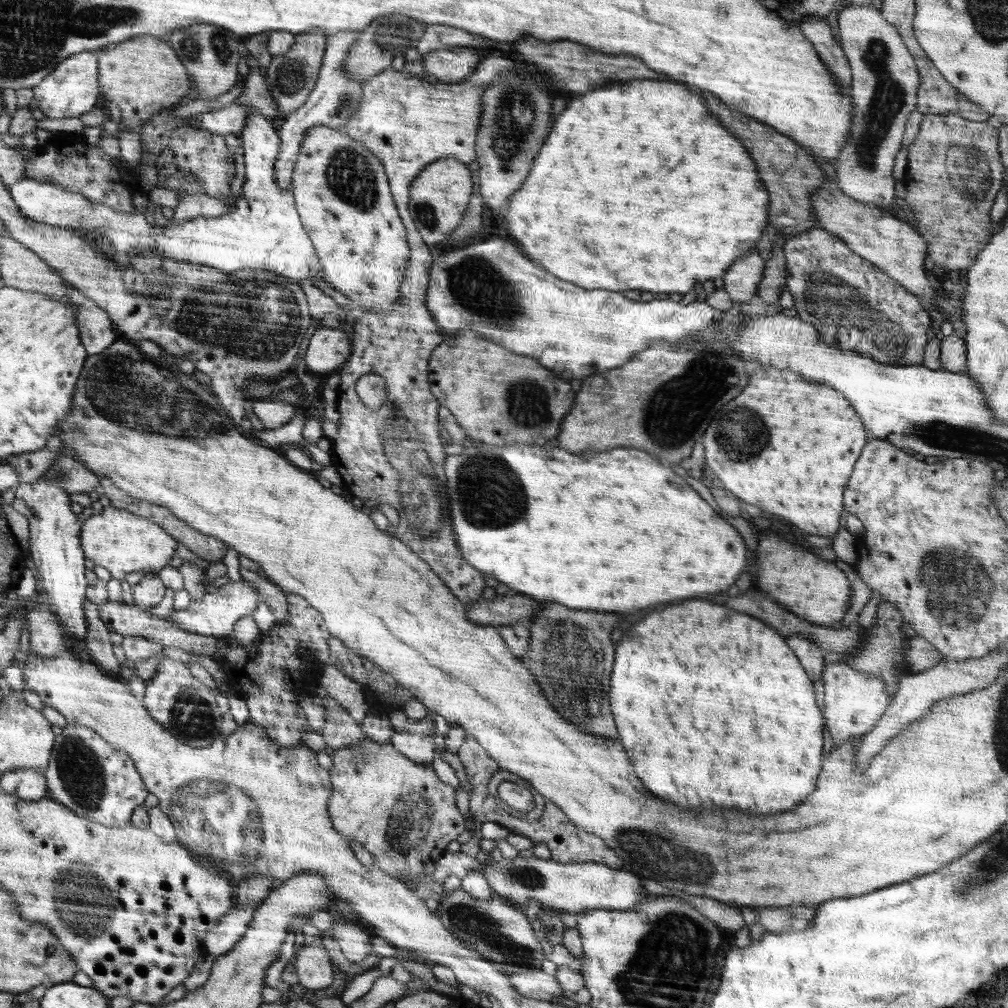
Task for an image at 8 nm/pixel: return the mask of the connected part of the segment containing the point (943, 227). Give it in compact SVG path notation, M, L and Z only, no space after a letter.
M956 113L923 115L915 141L907 146L908 164L904 176L908 193L904 200L918 220L918 225L914 226L916 232L927 242L926 258L949 270L968 269L992 238L989 214L1003 186L1002 174L1006 170L999 149L999 129L988 125L988 121L971 121Z

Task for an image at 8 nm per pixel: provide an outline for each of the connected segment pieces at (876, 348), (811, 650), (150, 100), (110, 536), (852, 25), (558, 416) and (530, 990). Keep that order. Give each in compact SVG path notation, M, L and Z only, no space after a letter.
M819 228L792 236L785 241L787 287L793 296L797 316L810 323L818 332L819 339L834 348L856 351L888 365L923 364L928 330L935 322L924 309L917 296L908 292L900 283L888 276L881 268L862 258L838 237Z
M797 634L786 636L786 644L794 650L794 654L800 660L800 664L804 666L808 678L818 680L825 667L821 648L816 643L813 643L813 640Z
M139 35L125 43L110 44L96 51L96 54L99 62L99 94L116 104L121 112L118 121L121 128L130 128L140 136L145 124L158 116L162 108L168 109L170 104L178 106L178 102L184 102L184 98L188 98L192 92L192 86L195 86L175 50L156 36Z
M114 506L105 507L100 514L87 513L87 518L82 527L82 544L86 558L92 560L95 565L104 566L110 571L112 578L122 582L122 599L127 605L134 605L133 592L129 583L125 580L128 573L132 572L157 572L169 566L177 548L178 540L160 524L150 521L146 517L138 517L134 513L127 512Z
M871 4L868 6L848 5L842 9L839 12L838 30L841 48L851 68L850 102L853 116L851 116L849 135L834 164L838 176L836 185L851 199L866 204L872 203L886 211L897 212L893 203L896 198L894 187L896 183L892 176L892 168L894 168L894 158L902 146L902 135L906 128L907 117L912 110L917 108L917 93L921 83L919 72L902 37L898 35L892 24L884 20L881 11Z
M459 330L451 338L444 339L438 346L431 351L430 360L427 366L427 377L430 383L430 390L439 402L440 407L448 408L455 416L458 424L466 431L468 442L480 442L482 444L490 444L495 447L506 446L512 442L520 442L522 444L530 444L530 440L534 444L544 444L548 440L552 440L558 435L560 425L563 418L571 411L575 405L576 391L572 389L569 381L565 381L558 373L543 367L535 358L529 356L518 356L514 352L508 352L503 346L494 344L491 340L486 340L471 330Z
M542 969L510 974L508 980L518 994L533 1000L551 1002L564 996L555 976Z

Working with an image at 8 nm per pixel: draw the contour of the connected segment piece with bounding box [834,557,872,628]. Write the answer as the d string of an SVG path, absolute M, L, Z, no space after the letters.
M838 557L834 560L836 567L844 572L846 578L851 583L850 586L850 609L847 610L844 618L841 621L840 628L850 626L850 623L856 622L860 612L864 608L865 604L870 600L871 588L866 586L858 577L857 571L854 566L849 563L845 563Z

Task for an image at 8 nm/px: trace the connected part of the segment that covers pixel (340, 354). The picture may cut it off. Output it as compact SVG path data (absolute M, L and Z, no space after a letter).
M318 326L304 350L307 370L310 370L310 373L330 374L330 370L334 370L344 362L344 352L346 352L346 360L350 358L350 340L346 336L346 344L344 344L343 330Z

